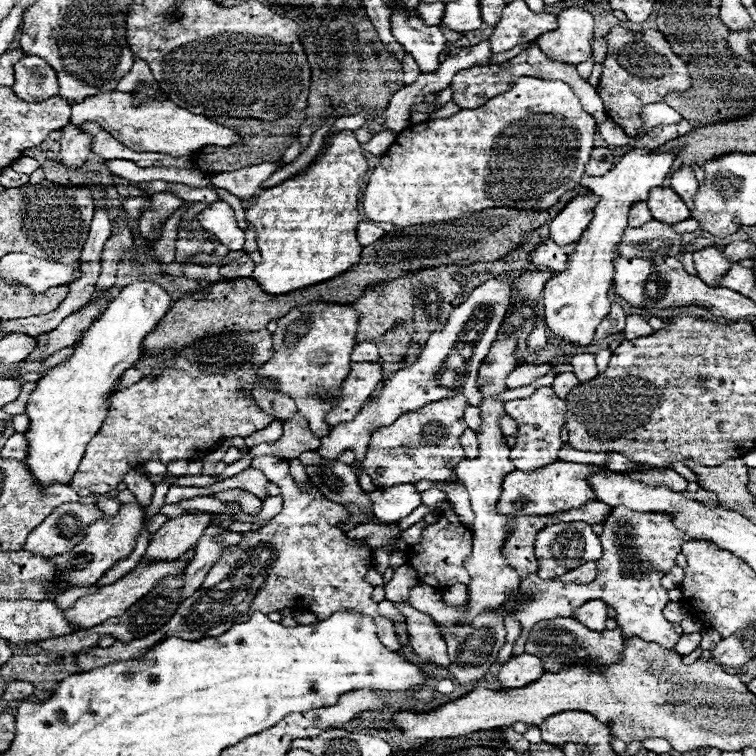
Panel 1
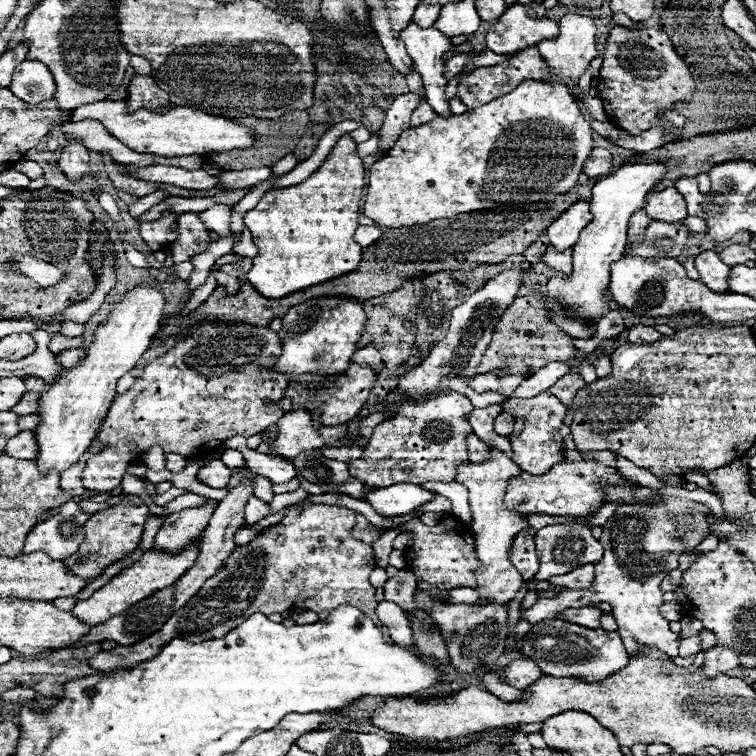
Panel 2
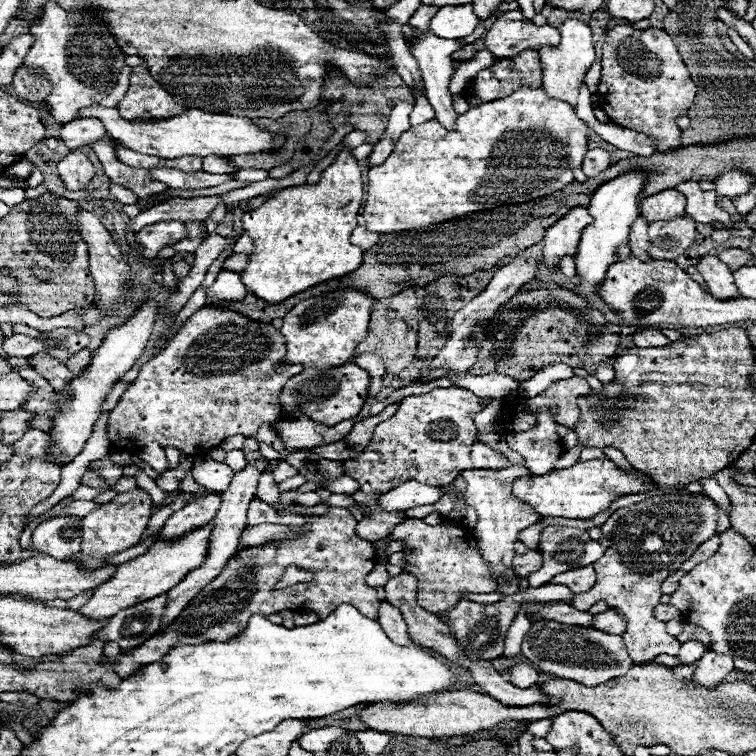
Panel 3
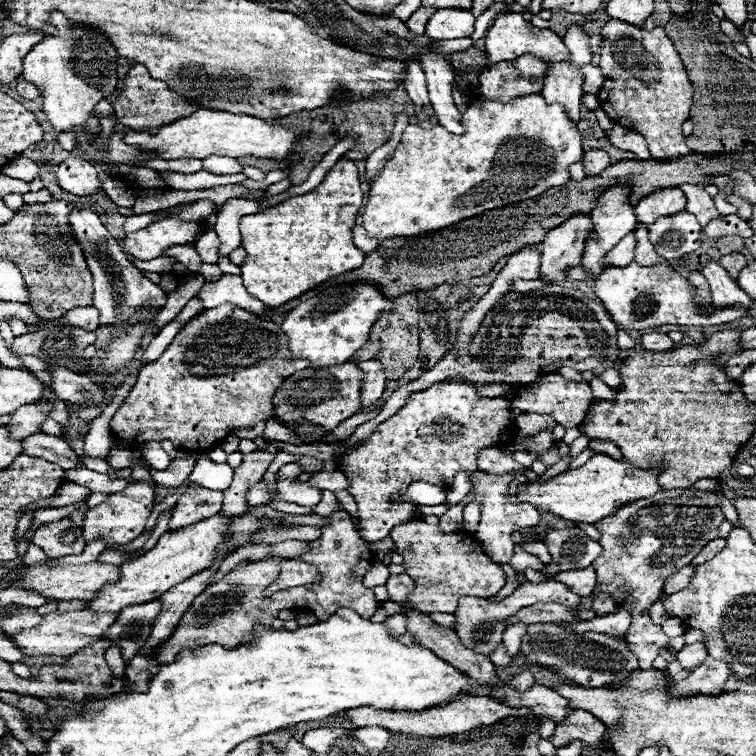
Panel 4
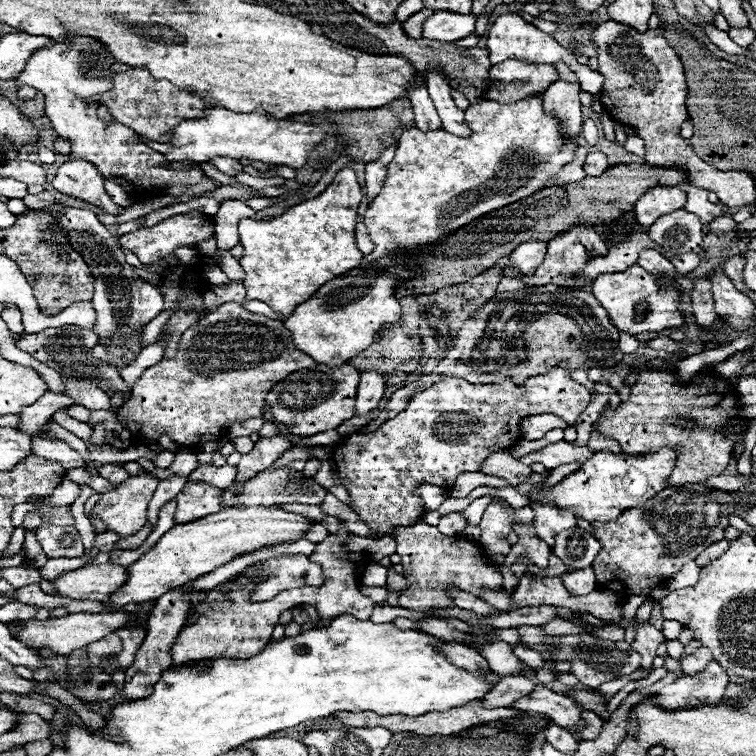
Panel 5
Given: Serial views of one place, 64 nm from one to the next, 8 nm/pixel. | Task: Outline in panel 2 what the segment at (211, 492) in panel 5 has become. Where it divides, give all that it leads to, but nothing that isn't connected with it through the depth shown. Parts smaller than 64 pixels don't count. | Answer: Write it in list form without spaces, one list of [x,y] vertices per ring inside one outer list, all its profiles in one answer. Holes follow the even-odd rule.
[[[208,498],[206,504],[202,504],[202,506],[186,508],[176,514],[170,514],[164,520],[164,524],[156,536],[154,548],[172,552],[172,554],[186,548],[194,538],[198,538],[206,530],[216,504],[218,504],[218,500]]]

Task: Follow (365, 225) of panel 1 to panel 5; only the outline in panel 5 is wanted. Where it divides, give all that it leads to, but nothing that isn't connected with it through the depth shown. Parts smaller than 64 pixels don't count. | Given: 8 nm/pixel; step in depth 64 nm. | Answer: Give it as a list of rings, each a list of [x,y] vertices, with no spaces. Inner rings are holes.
[[[364,224],[356,226],[356,244],[364,254],[370,254],[374,250],[374,242],[368,236],[368,228]]]

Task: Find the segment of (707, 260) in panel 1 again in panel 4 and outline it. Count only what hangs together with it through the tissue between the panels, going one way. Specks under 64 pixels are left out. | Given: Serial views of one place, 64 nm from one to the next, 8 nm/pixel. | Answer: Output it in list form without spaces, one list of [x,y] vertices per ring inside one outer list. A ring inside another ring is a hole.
[[[718,262],[706,264],[700,272],[710,284],[712,302],[716,308],[750,308],[754,304],[754,300],[728,276]]]

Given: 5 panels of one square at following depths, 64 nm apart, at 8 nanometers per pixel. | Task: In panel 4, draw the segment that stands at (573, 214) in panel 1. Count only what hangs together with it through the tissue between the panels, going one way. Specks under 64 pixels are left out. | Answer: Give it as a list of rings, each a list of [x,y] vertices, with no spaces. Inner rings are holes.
[[[572,216],[558,228],[554,228],[542,242],[542,266],[538,280],[566,280],[568,268],[582,266],[582,248],[592,234],[590,216]]]

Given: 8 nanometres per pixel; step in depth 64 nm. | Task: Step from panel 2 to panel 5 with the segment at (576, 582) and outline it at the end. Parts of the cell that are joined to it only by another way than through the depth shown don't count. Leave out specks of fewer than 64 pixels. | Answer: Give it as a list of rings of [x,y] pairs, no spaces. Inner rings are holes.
[[[576,570],[576,572],[568,572],[564,574],[564,584],[568,588],[568,592],[572,596],[584,596],[590,594],[596,588],[596,578],[594,578],[594,570]]]

